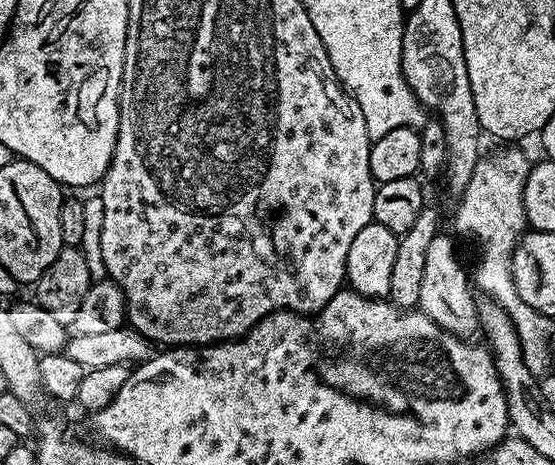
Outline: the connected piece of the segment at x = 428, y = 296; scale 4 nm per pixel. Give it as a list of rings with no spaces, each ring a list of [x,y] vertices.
[[[440,234],[433,238],[429,250],[425,250],[425,270],[421,273],[421,298],[418,311],[424,312],[437,326],[441,326],[446,332],[454,336],[470,337],[479,326],[479,315],[475,309],[476,296],[471,294],[473,290],[469,272],[463,269],[459,256],[455,253],[455,244],[446,234]]]

